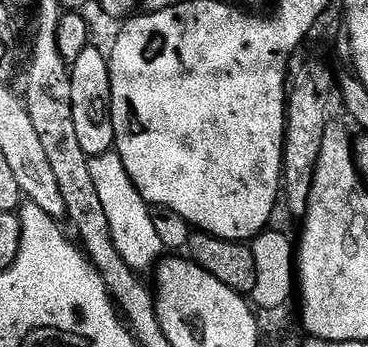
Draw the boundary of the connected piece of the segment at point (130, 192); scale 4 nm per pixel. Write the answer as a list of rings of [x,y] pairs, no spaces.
[[[108,150],[108,153],[101,158],[100,164],[98,160],[94,171],[96,182],[100,186],[100,197],[104,199],[106,206],[106,218],[110,218],[110,230],[114,234],[114,242],[122,258],[134,270],[148,267],[151,269],[165,255],[160,232],[152,221],[153,209],[134,186],[130,174],[126,174],[126,166],[116,151]]]

